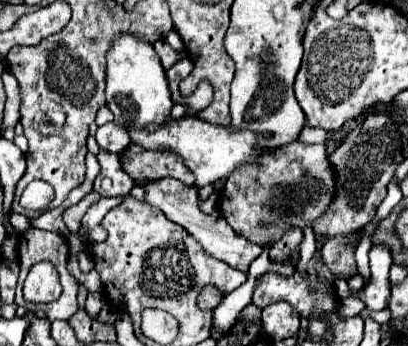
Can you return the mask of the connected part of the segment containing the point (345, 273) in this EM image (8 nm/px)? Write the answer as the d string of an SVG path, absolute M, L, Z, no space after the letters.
M348 233L348 235L336 235L334 239L326 241L322 247L322 259L326 267L332 271L334 279L344 279L348 281L350 277L358 275L354 251L356 251L358 239Z

